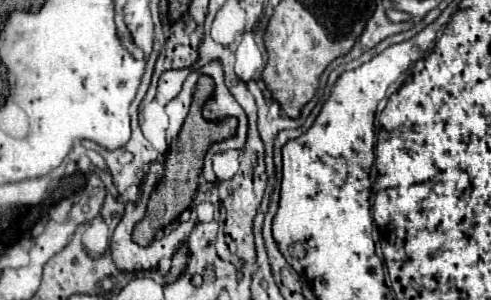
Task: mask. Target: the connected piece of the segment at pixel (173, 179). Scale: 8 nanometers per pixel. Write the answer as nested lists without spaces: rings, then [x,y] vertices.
[[[200,75],[198,79],[198,85],[196,85],[196,91],[194,91],[194,99],[192,99],[192,107],[190,107],[190,113],[180,129],[180,135],[178,139],[172,143],[172,147],[168,149],[166,153],[166,171],[164,171],[164,177],[162,181],[156,185],[154,193],[150,195],[150,201],[148,201],[148,213],[144,217],[144,221],[140,221],[132,233],[132,239],[138,243],[138,245],[150,245],[156,237],[156,233],[164,227],[168,227],[172,221],[176,221],[180,217],[182,211],[186,211],[194,199],[194,193],[198,191],[198,177],[200,177],[200,171],[202,171],[202,163],[204,163],[204,155],[206,151],[210,149],[212,143],[218,143],[218,141],[224,141],[228,137],[232,137],[236,133],[236,125],[238,125],[238,119],[234,117],[228,117],[220,123],[210,123],[202,117],[202,105],[204,101],[212,95],[212,79],[210,77],[204,77]]]

